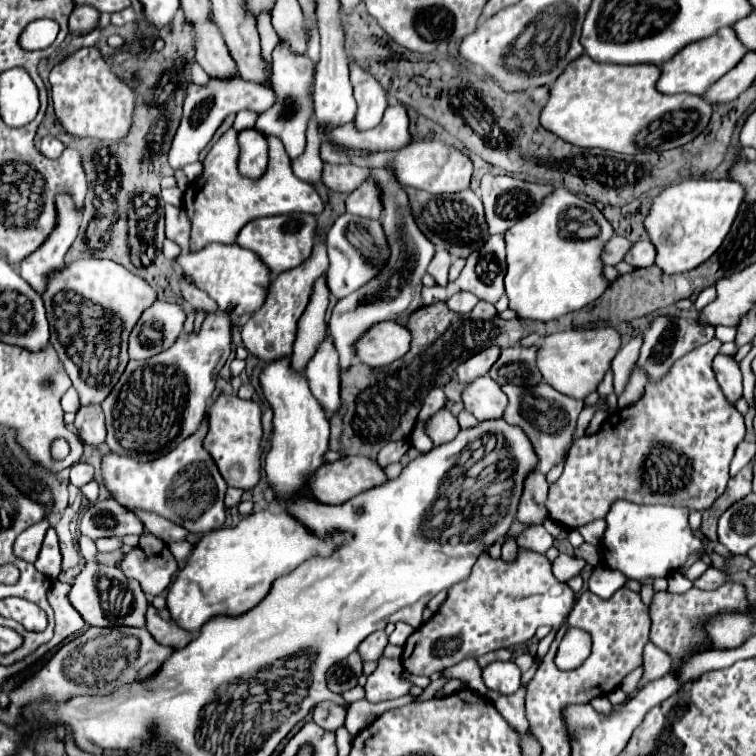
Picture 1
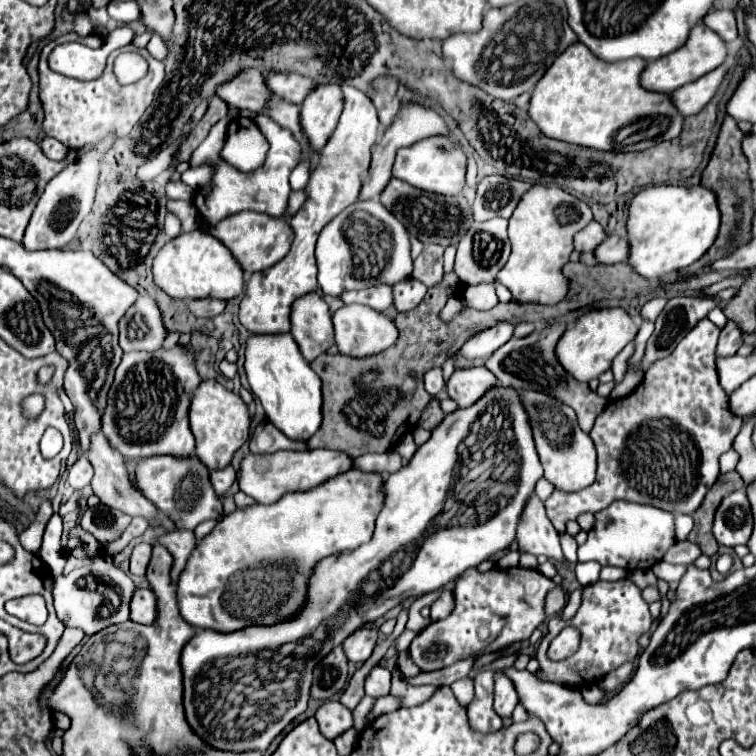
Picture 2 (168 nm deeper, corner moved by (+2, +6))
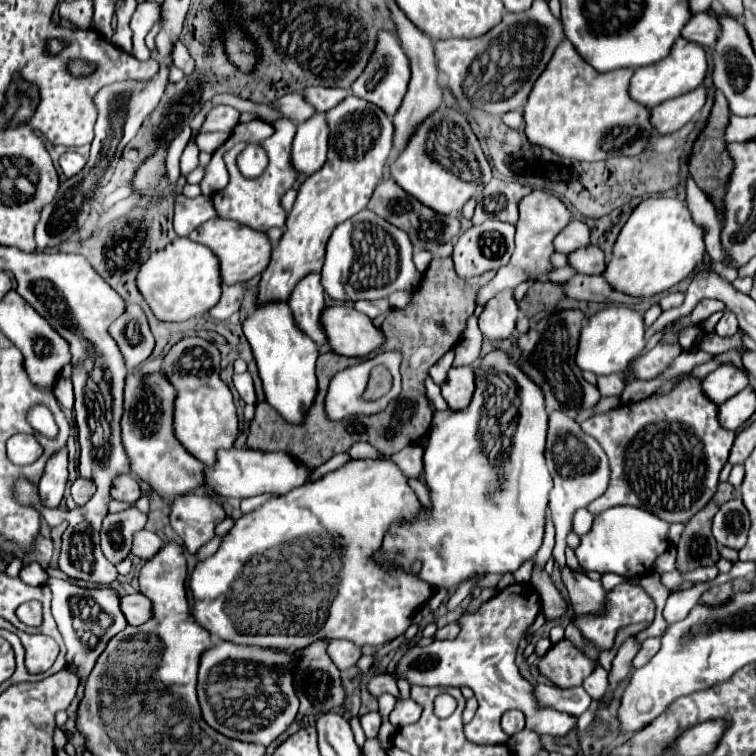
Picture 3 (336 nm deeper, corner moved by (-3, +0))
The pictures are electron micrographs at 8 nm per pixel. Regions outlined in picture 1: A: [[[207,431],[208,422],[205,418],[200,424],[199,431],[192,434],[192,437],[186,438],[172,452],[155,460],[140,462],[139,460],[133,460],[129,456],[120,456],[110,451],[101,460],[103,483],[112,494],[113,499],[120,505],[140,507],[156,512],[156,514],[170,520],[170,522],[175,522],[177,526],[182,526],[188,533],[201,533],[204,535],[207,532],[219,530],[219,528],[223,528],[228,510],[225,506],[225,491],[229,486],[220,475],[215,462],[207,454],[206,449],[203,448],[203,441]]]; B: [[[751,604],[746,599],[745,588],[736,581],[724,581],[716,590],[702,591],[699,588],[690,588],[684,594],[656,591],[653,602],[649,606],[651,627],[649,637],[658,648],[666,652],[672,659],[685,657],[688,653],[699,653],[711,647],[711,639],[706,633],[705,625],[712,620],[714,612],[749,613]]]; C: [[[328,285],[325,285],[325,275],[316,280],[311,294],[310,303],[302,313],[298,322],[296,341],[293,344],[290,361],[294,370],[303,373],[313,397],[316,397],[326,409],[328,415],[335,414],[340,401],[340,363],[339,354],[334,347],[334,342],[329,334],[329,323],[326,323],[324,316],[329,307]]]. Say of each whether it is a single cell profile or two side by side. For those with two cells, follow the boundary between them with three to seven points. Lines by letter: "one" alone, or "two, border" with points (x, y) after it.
A: one
B: one
C: two, border (328, 332), (307, 360), (303, 372)

